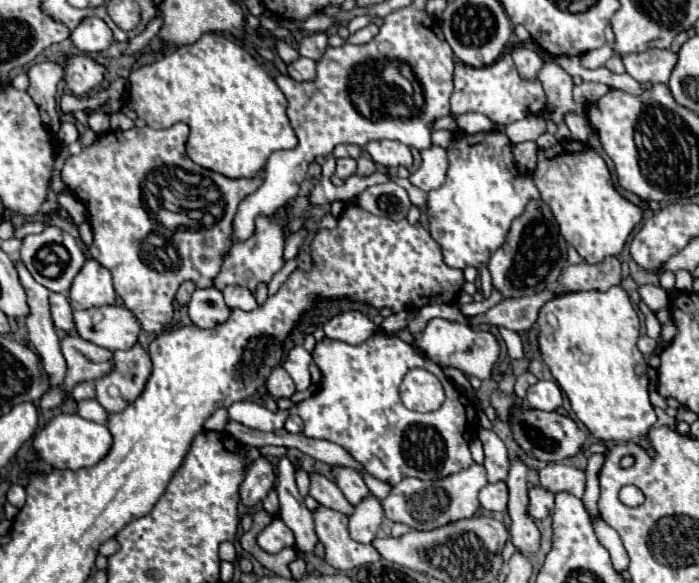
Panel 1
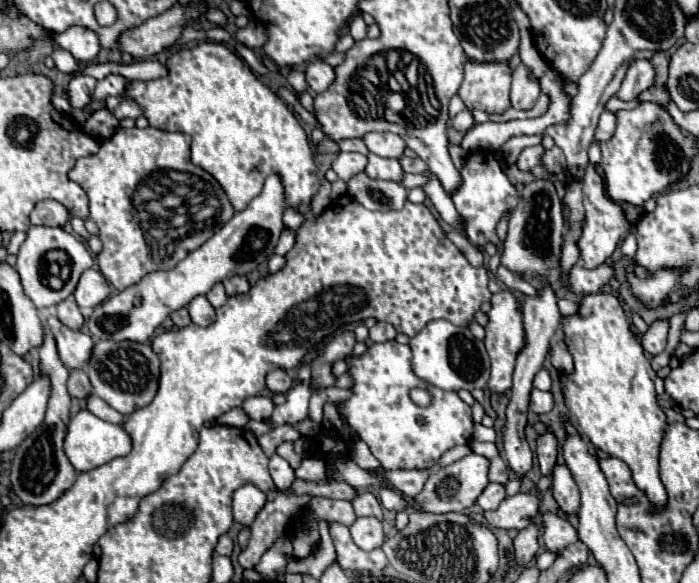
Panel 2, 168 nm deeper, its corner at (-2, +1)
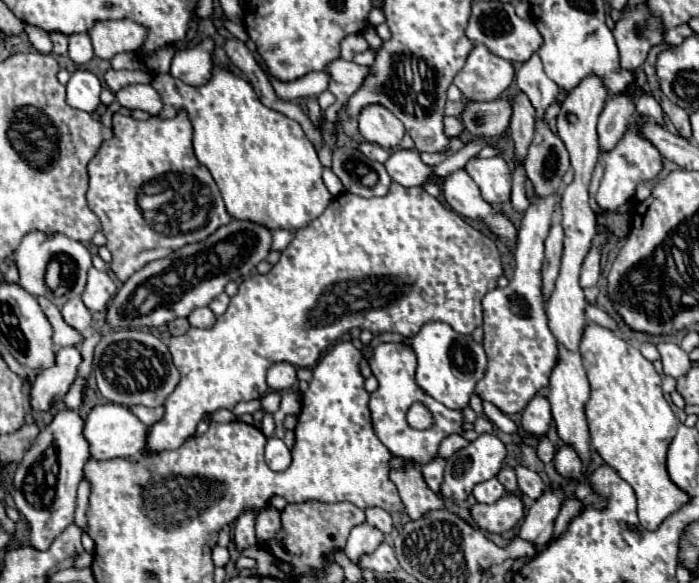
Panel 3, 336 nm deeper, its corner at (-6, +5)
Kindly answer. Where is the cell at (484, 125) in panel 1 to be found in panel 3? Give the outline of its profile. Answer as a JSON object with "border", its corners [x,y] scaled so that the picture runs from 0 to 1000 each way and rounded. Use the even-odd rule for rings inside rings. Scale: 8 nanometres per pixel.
{"border":[[[639,199],[637,202],[637,230],[645,233],[645,237],[651,237],[660,226],[662,226],[662,209],[657,202],[651,202],[651,199]]]}

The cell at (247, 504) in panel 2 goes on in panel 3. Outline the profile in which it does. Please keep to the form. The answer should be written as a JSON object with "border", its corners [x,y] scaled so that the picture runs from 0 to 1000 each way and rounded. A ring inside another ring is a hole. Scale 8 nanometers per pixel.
{"border":[[[353,871],[336,899],[336,933],[342,943],[365,933],[365,875]]]}

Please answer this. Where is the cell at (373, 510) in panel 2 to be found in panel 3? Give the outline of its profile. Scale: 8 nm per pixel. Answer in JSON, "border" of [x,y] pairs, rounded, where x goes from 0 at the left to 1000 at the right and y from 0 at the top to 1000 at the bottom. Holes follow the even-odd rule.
{"border":[[[525,871],[522,875],[522,885],[525,885],[525,895],[536,906],[542,906],[548,916],[557,916],[559,906],[562,906],[562,895],[559,895],[559,882],[548,871]]]}

